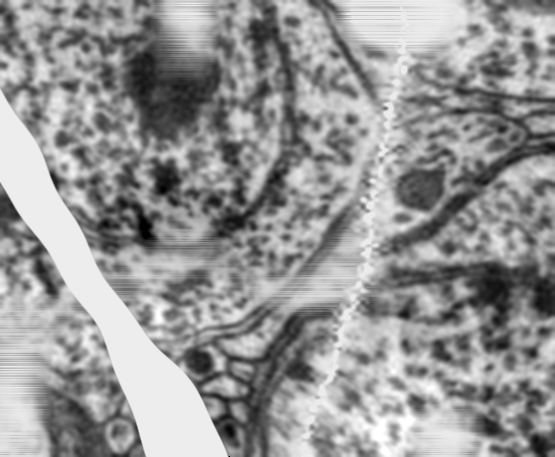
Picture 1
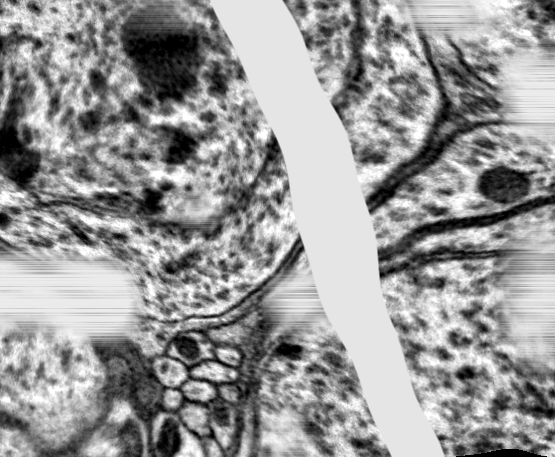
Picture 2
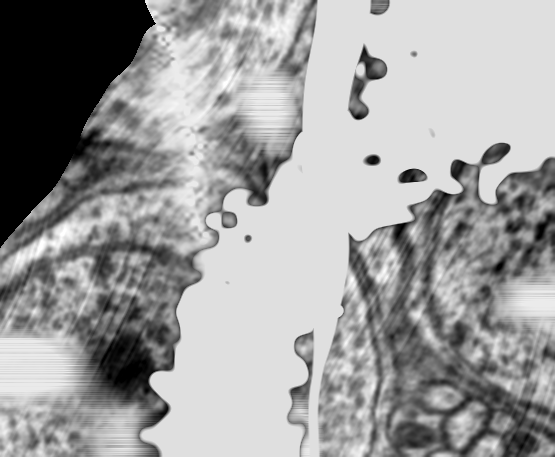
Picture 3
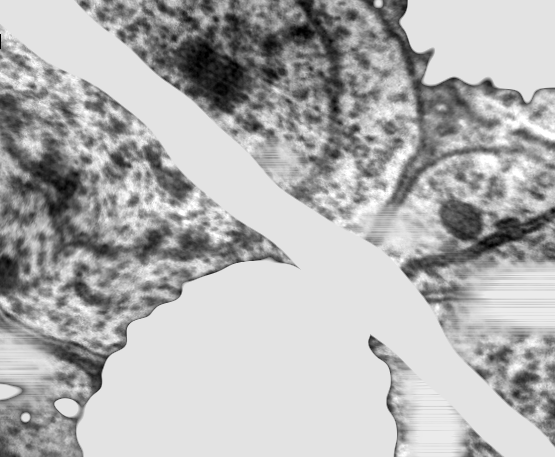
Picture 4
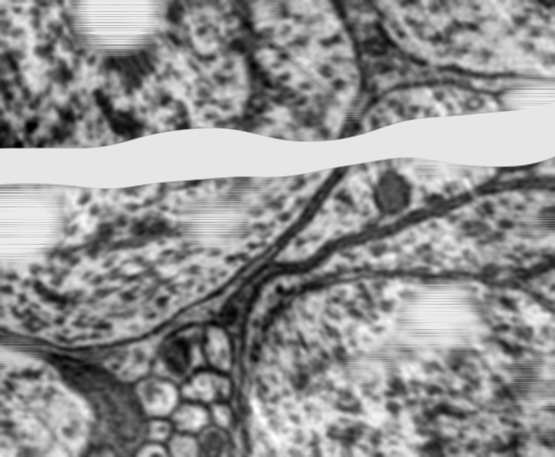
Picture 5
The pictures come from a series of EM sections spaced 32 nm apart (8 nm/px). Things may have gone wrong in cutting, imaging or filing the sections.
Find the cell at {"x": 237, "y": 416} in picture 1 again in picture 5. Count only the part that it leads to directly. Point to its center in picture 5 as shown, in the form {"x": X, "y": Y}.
{"x": 222, "y": 415}

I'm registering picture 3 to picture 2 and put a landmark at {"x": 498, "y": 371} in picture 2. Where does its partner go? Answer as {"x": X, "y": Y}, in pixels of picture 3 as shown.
{"x": 554, "y": 201}

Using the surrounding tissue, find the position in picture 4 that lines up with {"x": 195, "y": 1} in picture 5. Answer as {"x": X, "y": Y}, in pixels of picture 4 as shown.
{"x": 293, "y": 39}

